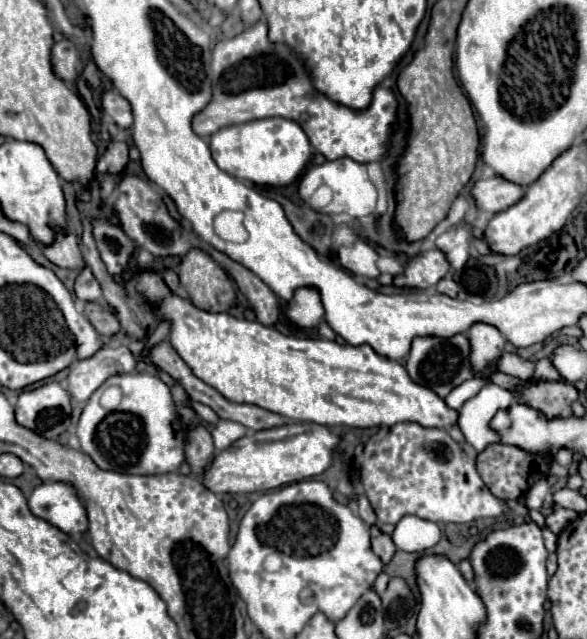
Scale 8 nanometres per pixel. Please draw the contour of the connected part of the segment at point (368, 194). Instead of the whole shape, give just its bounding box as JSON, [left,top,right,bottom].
[299,157,377,217]

